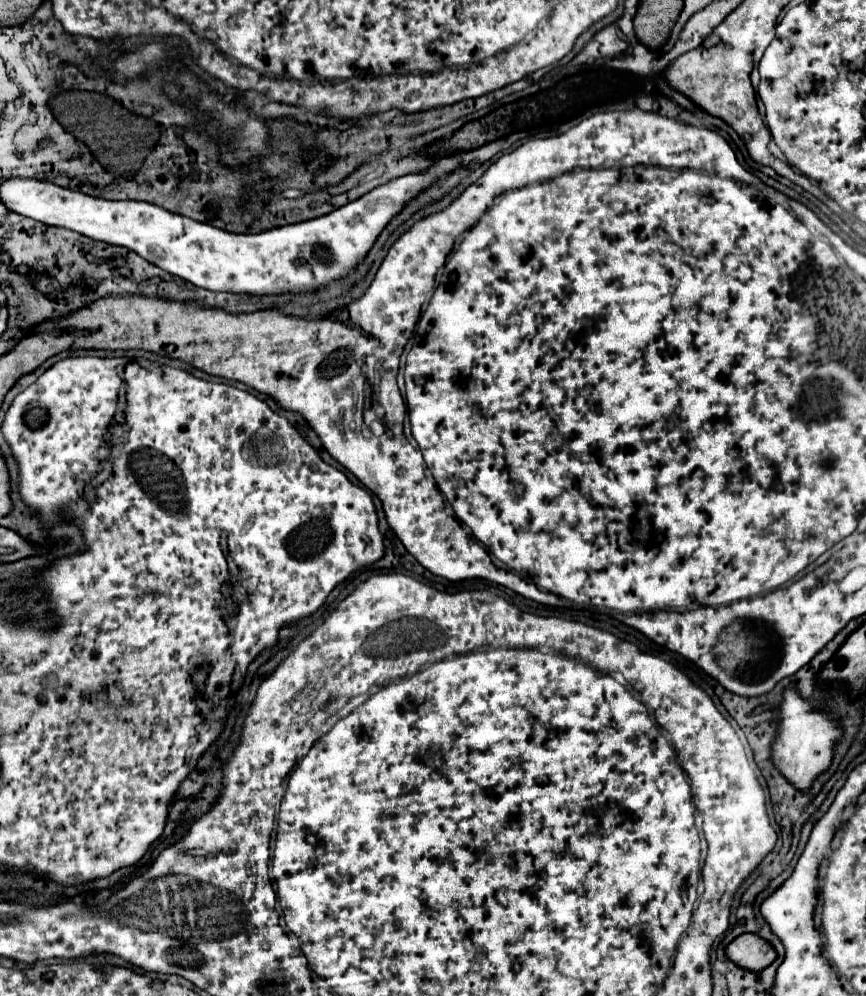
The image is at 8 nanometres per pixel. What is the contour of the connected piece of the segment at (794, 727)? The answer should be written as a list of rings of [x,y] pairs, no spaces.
[[[785,690],[785,700],[781,704],[781,726],[779,736],[773,742],[773,762],[783,772],[783,776],[793,782],[799,790],[809,790],[815,776],[829,768],[833,756],[833,744],[839,740],[841,728],[833,716],[817,714],[809,702],[805,702],[799,692]]]

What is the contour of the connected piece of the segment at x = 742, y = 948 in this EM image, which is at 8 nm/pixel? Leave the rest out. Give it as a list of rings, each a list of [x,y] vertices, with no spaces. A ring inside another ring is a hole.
[[[741,934],[737,936],[727,948],[725,948],[727,958],[737,964],[739,968],[759,972],[767,968],[775,958],[775,950],[757,934]]]

